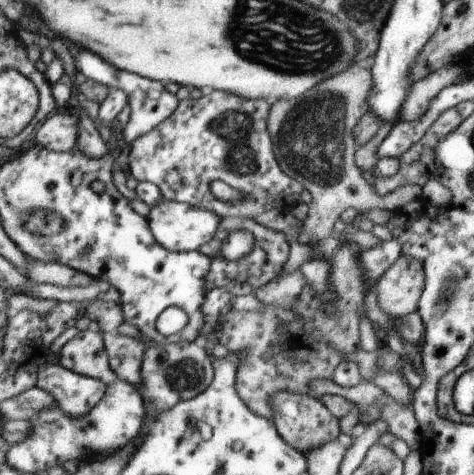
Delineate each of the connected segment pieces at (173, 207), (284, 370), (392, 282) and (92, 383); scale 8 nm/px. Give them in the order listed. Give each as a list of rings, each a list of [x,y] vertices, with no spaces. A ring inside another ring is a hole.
[[[169,199],[151,207],[147,217],[155,240],[173,252],[199,251],[201,246],[215,238],[223,223],[223,219],[216,212],[201,210],[193,205]]]
[[[342,242],[334,252],[331,259],[328,260],[331,264],[331,290],[337,296],[337,300],[333,304],[325,304],[325,300],[321,300],[321,294],[311,284],[308,284],[301,292],[296,304],[293,304],[291,308],[264,305],[259,310],[253,311],[232,311],[230,309],[226,313],[219,314],[216,319],[210,320],[207,318],[205,320],[205,328],[199,336],[201,341],[197,342],[203,343],[215,334],[219,345],[224,344],[235,353],[243,354],[243,352],[247,352],[245,360],[240,358],[236,387],[245,404],[248,404],[257,416],[274,420],[273,394],[275,392],[285,392],[285,390],[318,398],[337,418],[343,418],[353,410],[353,401],[347,400],[344,396],[333,394],[323,394],[317,397],[317,394],[313,394],[312,384],[308,383],[308,381],[314,379],[332,379],[336,375],[337,367],[344,362],[349,354],[353,354],[359,342],[357,308],[361,306],[361,298],[363,298],[362,268],[359,268],[357,262],[355,262],[353,243]]]
[[[400,255],[373,283],[379,310],[395,321],[415,311],[423,294],[424,280],[424,262]]]
[[[49,361],[39,366],[37,387],[53,394],[60,407],[75,416],[89,414],[107,390],[103,380],[80,376]]]

